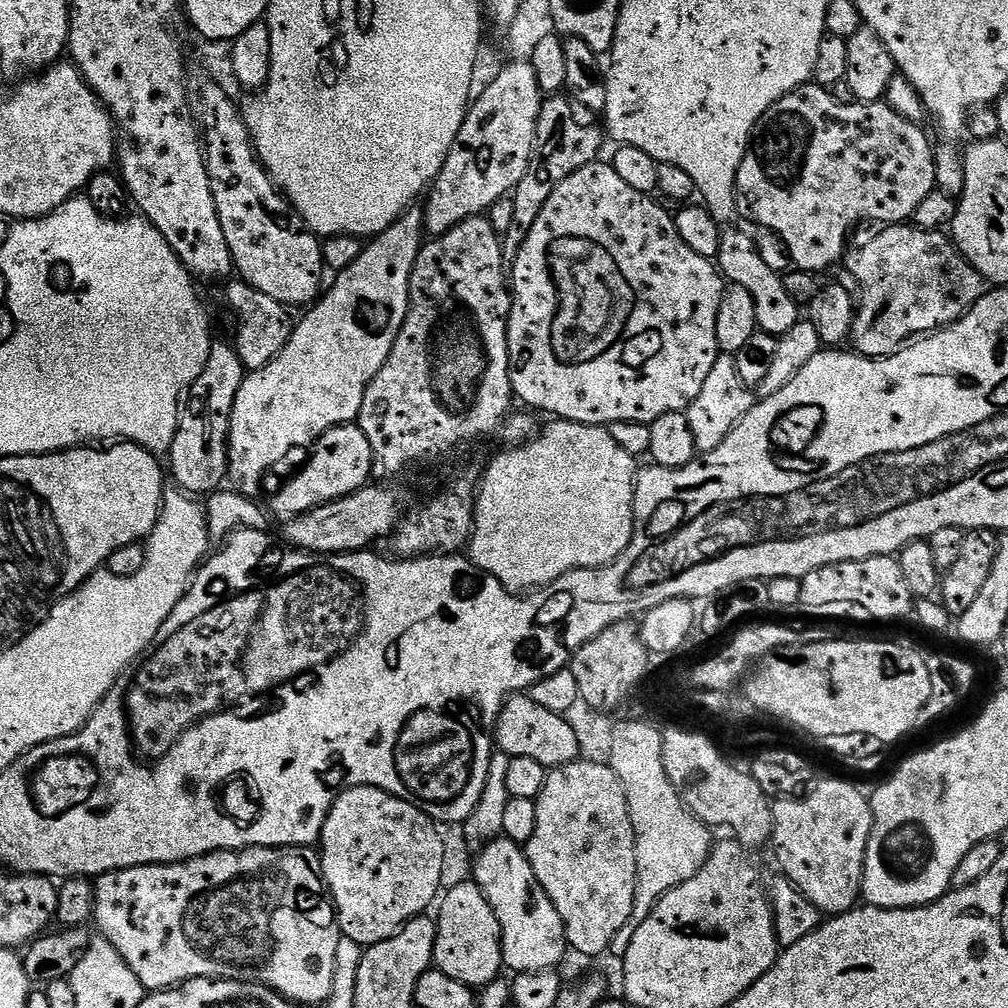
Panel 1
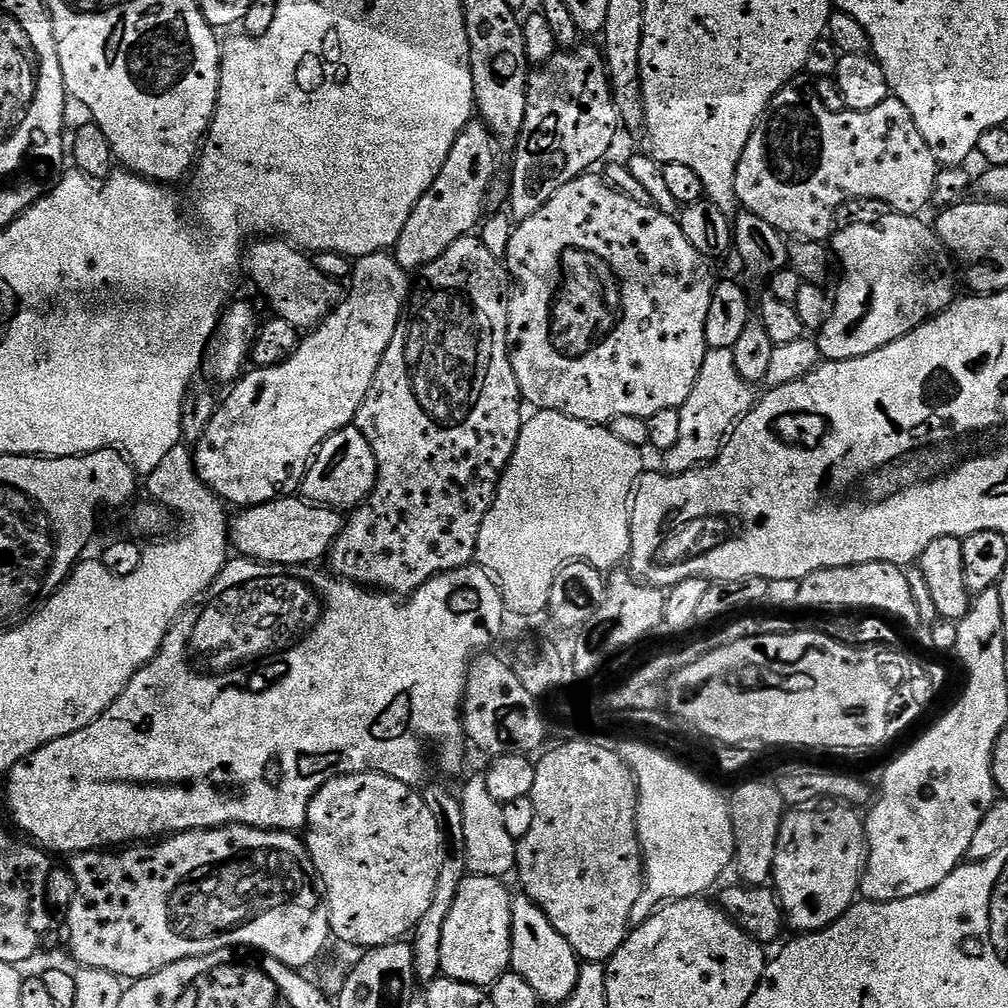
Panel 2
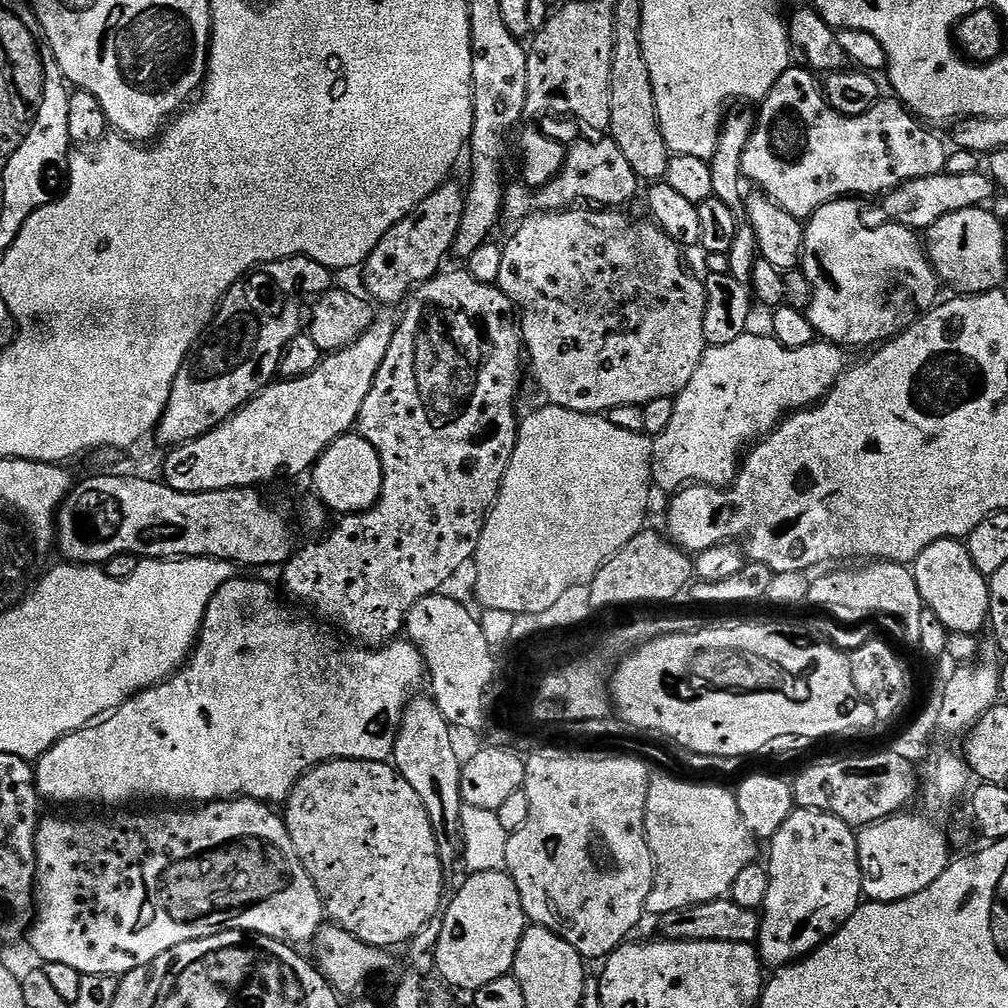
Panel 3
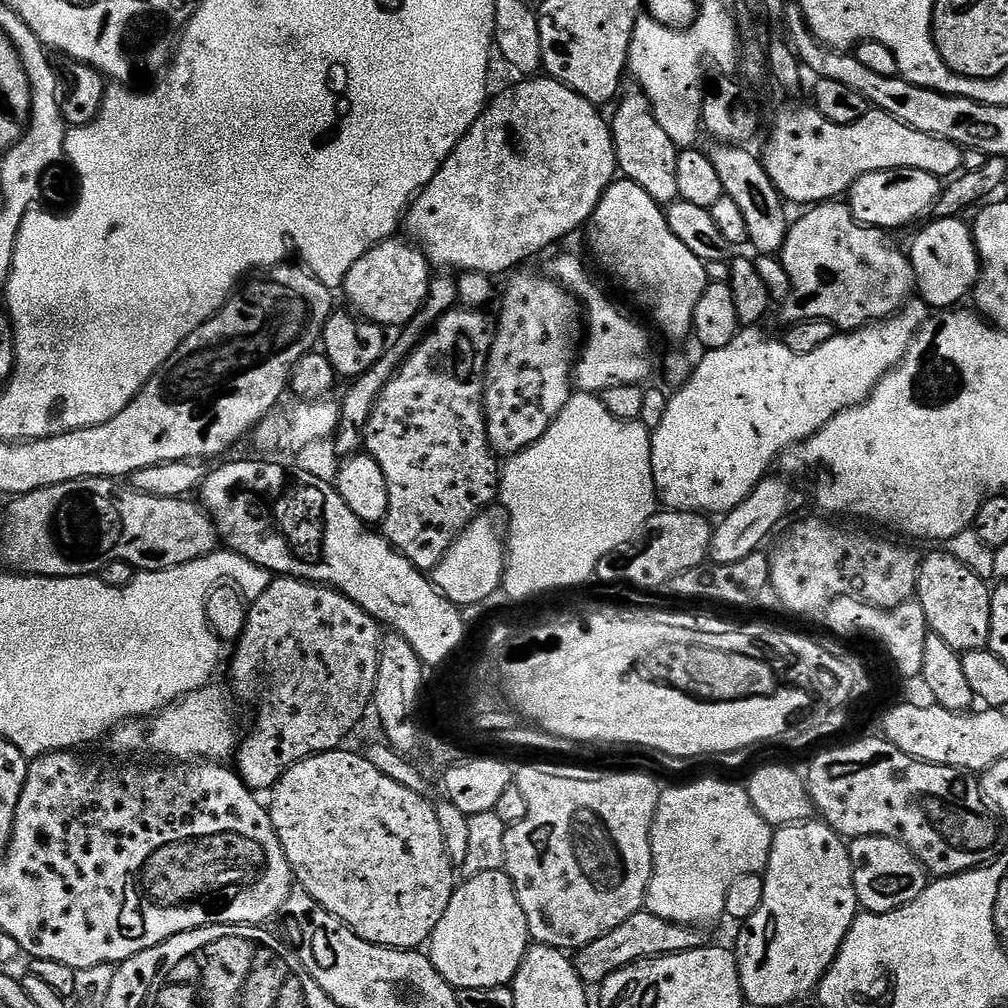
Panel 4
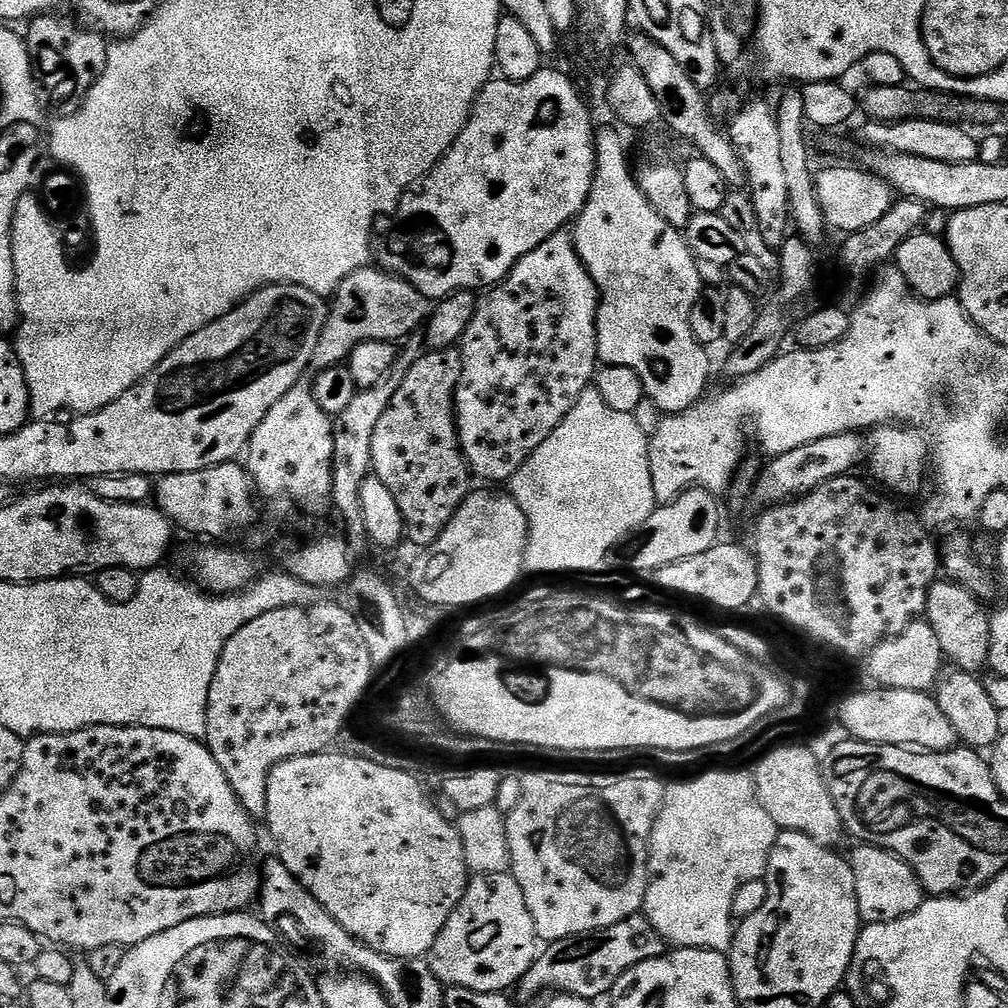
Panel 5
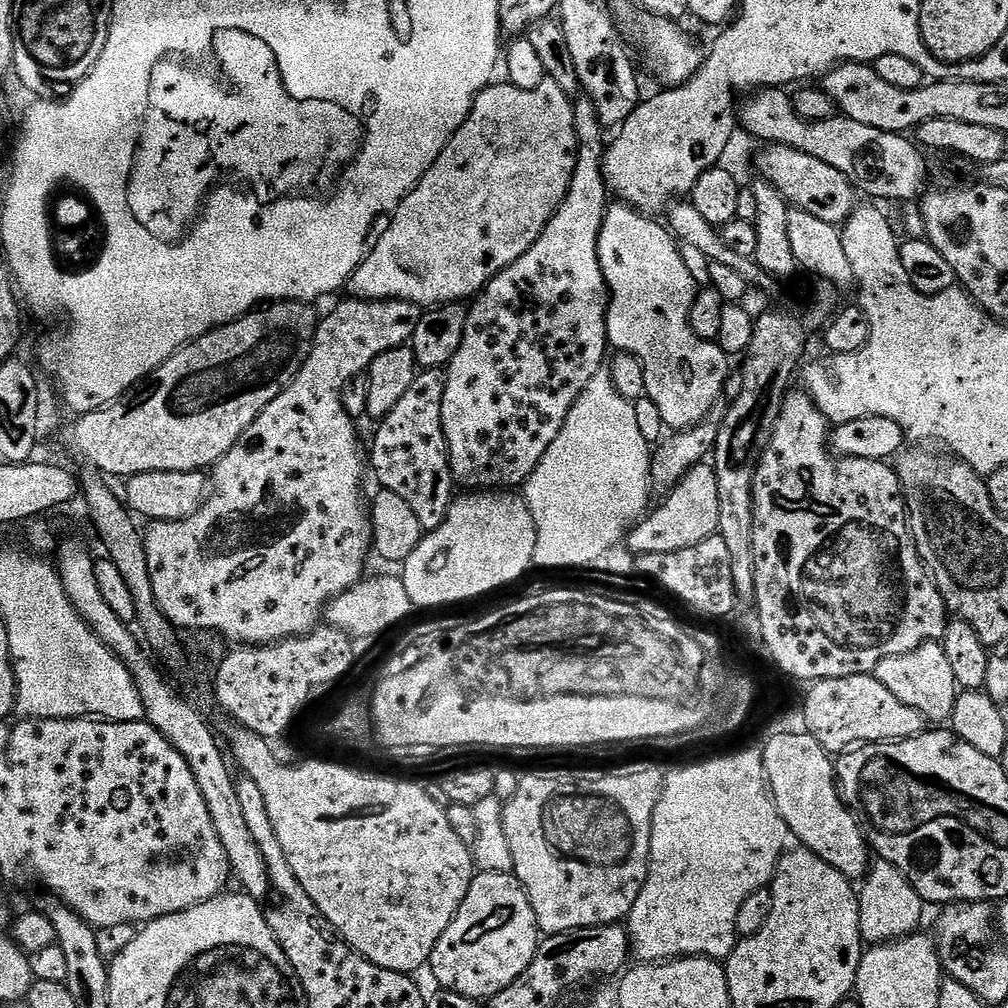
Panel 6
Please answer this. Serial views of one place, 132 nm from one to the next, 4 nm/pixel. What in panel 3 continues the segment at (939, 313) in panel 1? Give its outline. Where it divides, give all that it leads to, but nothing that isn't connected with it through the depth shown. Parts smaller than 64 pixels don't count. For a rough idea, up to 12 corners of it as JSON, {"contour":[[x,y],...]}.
{"contour":[[856,198],[803,225],[817,337],[883,345],[936,307],[921,237]]}

